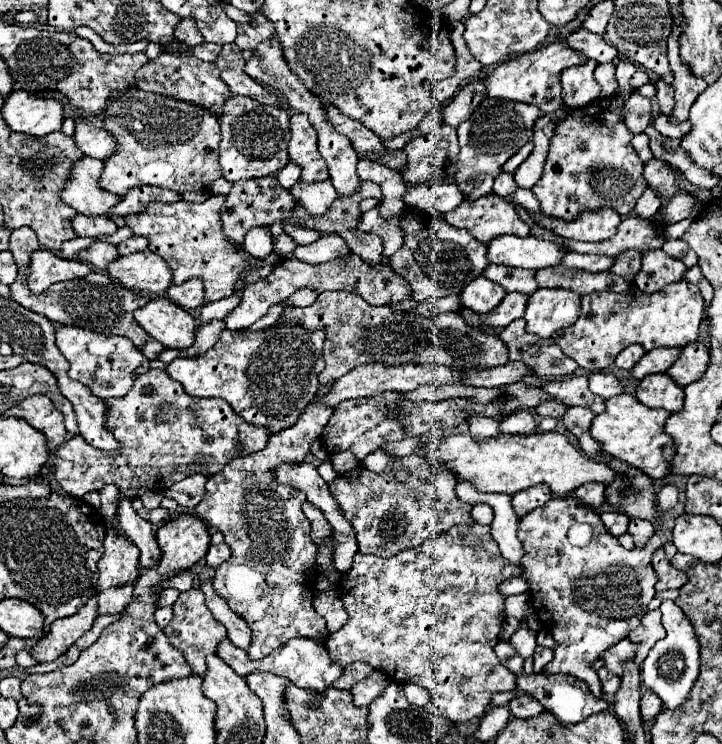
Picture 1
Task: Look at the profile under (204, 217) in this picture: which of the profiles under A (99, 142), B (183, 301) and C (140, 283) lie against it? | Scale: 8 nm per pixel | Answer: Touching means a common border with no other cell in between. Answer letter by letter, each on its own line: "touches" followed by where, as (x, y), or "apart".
A: apart
B: touches (200, 282)
C: touches (165, 263)

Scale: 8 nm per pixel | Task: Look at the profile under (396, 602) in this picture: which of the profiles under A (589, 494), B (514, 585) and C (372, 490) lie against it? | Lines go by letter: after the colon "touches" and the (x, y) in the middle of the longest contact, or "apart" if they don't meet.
A: apart
B: touches (503, 580)
C: touches (413, 547)

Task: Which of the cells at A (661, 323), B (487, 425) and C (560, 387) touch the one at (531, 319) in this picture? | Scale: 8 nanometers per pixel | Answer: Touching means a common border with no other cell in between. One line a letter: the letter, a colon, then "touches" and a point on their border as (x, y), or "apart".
A: touches (573, 322)
B: apart
C: apart

